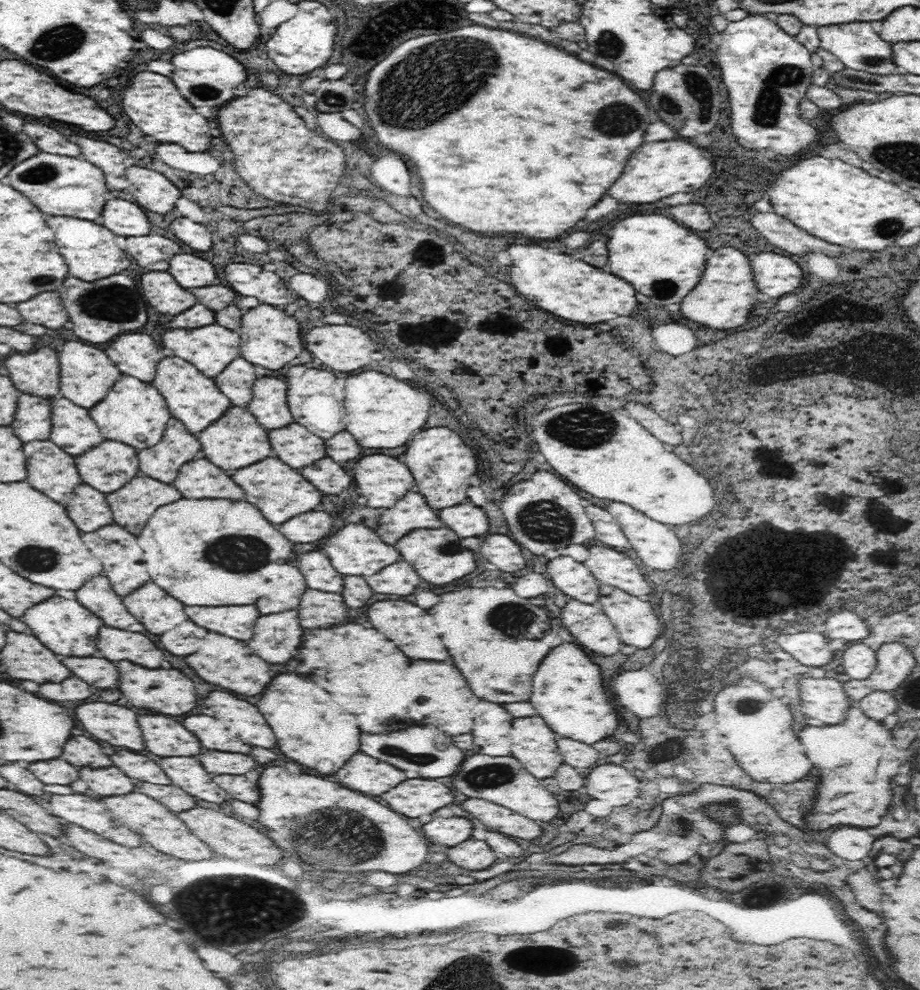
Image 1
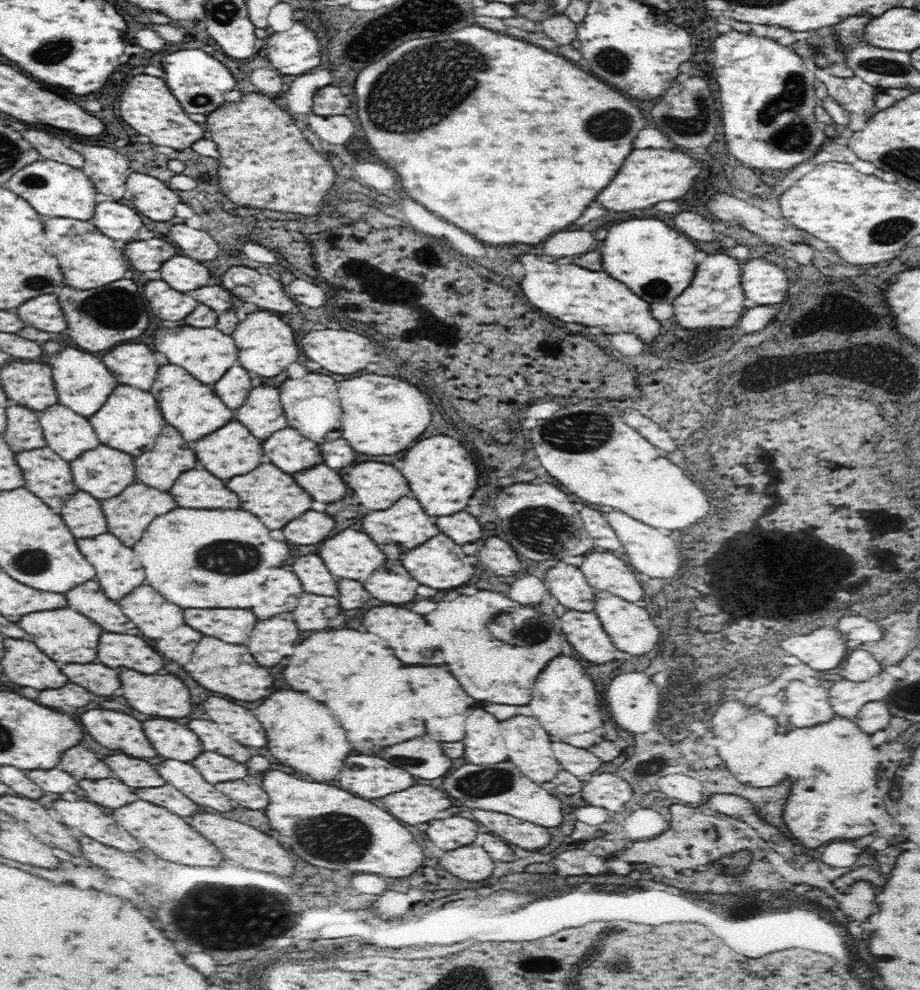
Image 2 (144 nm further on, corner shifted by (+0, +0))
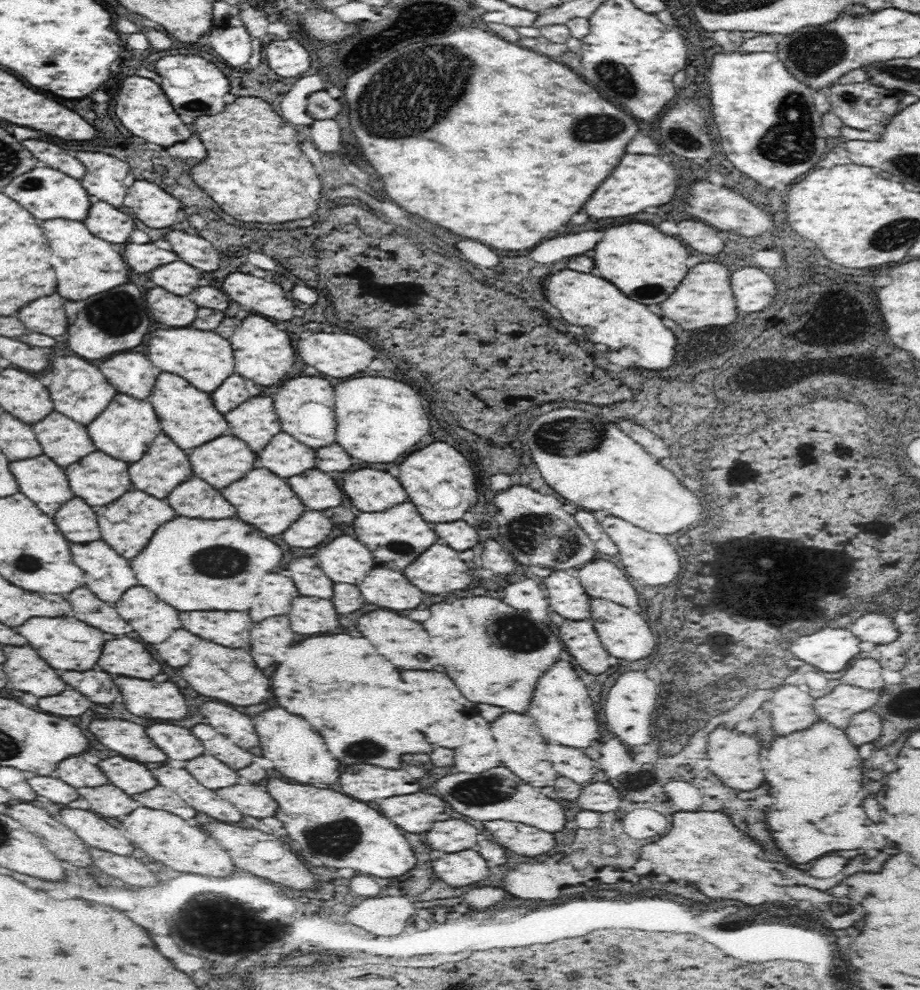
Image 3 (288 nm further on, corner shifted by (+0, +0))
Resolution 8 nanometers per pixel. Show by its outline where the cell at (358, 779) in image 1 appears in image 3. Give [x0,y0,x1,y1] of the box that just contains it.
[340,764,422,802]

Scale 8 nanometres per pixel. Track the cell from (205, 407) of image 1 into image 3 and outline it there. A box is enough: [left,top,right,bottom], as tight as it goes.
[148,372,230,452]

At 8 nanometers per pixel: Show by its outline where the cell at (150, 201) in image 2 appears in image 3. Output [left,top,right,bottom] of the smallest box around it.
[124,180,182,228]

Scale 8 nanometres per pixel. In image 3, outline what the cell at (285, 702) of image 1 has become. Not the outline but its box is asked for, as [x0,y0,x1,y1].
[254,708,338,784]

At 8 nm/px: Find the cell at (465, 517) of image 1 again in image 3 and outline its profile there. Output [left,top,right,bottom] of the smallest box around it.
[434,520,480,554]

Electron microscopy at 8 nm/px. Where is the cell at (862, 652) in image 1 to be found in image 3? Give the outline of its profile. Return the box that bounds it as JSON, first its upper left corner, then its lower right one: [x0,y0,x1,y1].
[840,656,886,690]

